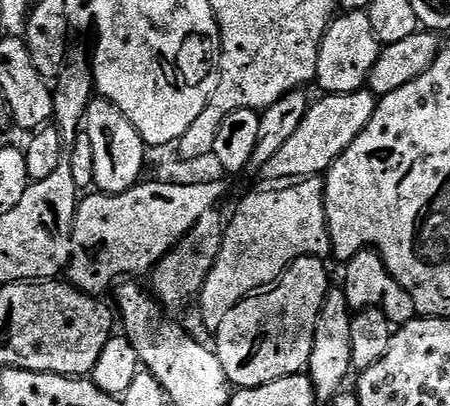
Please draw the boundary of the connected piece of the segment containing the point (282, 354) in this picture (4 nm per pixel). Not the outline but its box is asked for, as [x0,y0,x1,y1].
[216,254,332,390]

